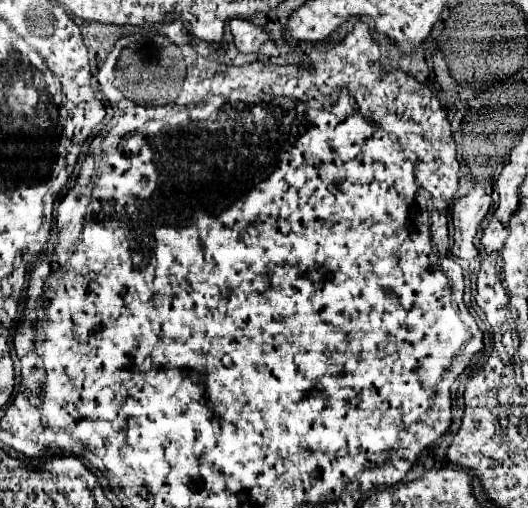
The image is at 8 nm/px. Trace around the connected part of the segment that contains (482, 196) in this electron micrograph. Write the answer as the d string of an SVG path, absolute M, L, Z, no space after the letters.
M474 187L466 197L456 199L454 203L454 247L452 255L460 259L476 259L478 247L474 245L476 235L480 233L480 225L490 211L490 195L478 187Z

